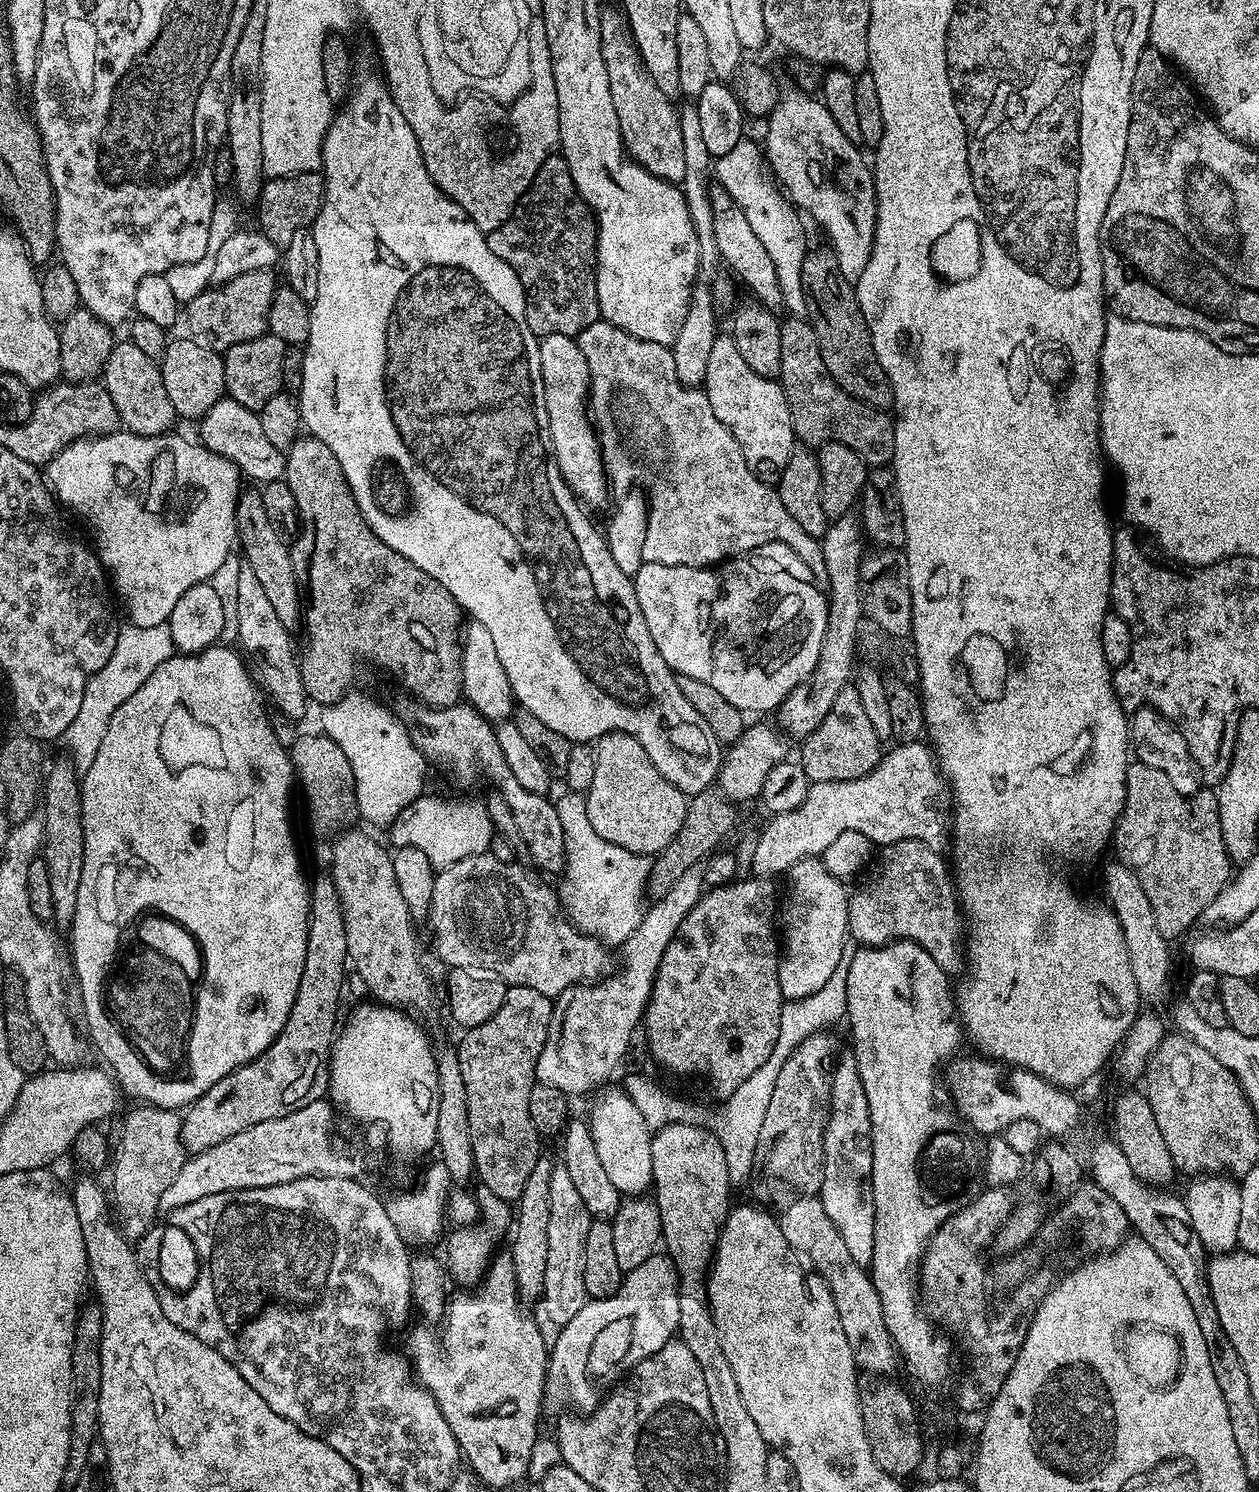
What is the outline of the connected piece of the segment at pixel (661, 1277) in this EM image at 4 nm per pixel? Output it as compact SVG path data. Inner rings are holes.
M657 1254L646 1258L642 1266L623 1273L618 1290L601 1300L589 1299L559 1329L556 1341L551 1341L548 1358L548 1378L546 1381L546 1396L549 1401L560 1400L565 1396L573 1404L575 1411L580 1414L591 1414L600 1407L606 1393L613 1386L625 1379L632 1369L638 1366L650 1354L662 1350L669 1340L677 1335L678 1322L678 1294L680 1285L676 1278L676 1270L667 1255Z

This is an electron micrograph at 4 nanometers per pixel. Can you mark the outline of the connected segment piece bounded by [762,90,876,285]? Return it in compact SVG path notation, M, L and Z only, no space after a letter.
M791 91L779 93L774 110L766 117L768 133L764 136L764 142L762 140L766 164L779 187L786 190L787 199L805 217L813 216L824 227L829 240L827 243L838 258L838 270L842 270L844 277L855 285L870 260L876 229L876 187L872 169L869 161L864 161L863 154L859 152L861 149L852 144L842 130L838 130L838 122L830 118L830 110L826 110L823 99L807 92Z

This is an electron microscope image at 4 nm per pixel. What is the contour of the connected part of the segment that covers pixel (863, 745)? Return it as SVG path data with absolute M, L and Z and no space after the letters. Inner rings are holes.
M849 682L842 690L838 690L838 698L834 698L834 706L830 706L830 714L826 714L826 718L822 718L818 730L803 737L801 744L804 745L800 748L798 763L813 784L818 782L846 782L854 778L862 778L866 774L870 774L870 770L876 768L882 755L882 743L874 732L873 725L865 713L865 707L862 706L856 685L852 682Z

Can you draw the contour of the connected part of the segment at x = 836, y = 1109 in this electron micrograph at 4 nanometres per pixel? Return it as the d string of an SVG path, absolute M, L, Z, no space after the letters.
M845 1054L839 1057L828 1081L826 1097L826 1119L824 1122L824 1169L822 1186L818 1193L822 1206L830 1222L842 1234L850 1258L865 1270L871 1269L874 1258L874 1202L872 1201L872 1127L870 1126L870 1106L866 1102L866 1090L862 1090L862 1078L858 1074L856 1057Z

